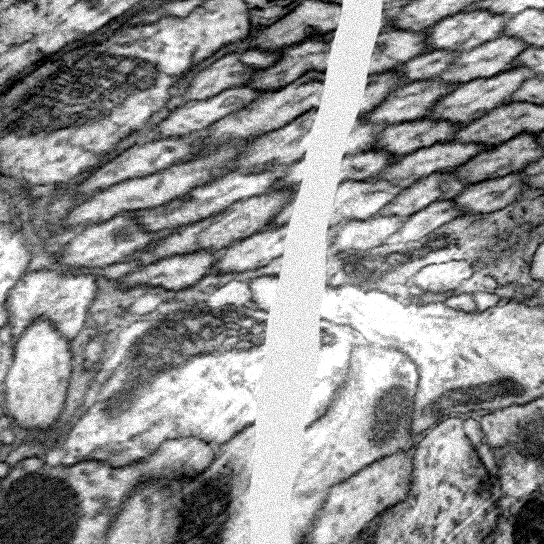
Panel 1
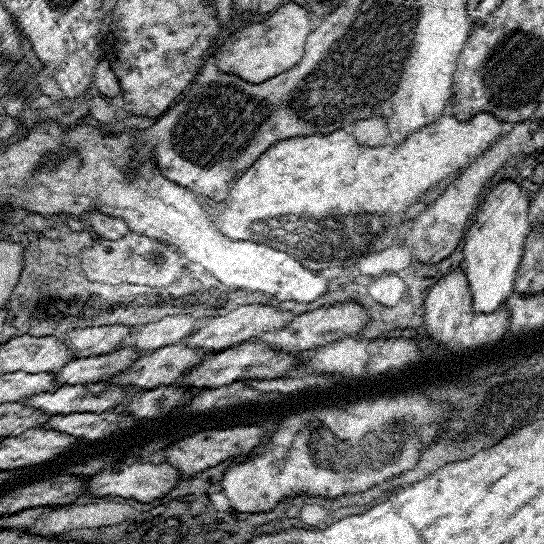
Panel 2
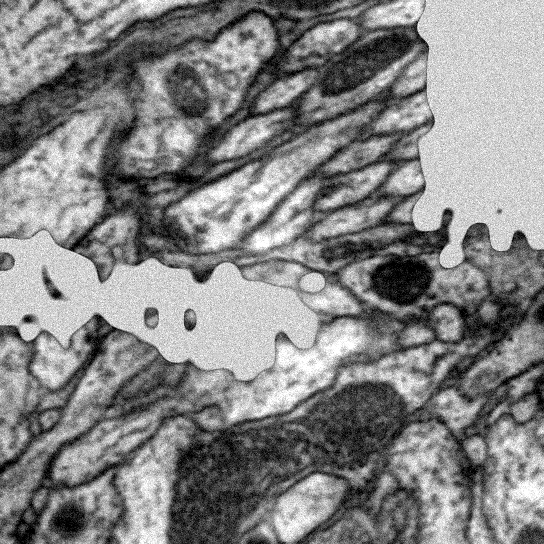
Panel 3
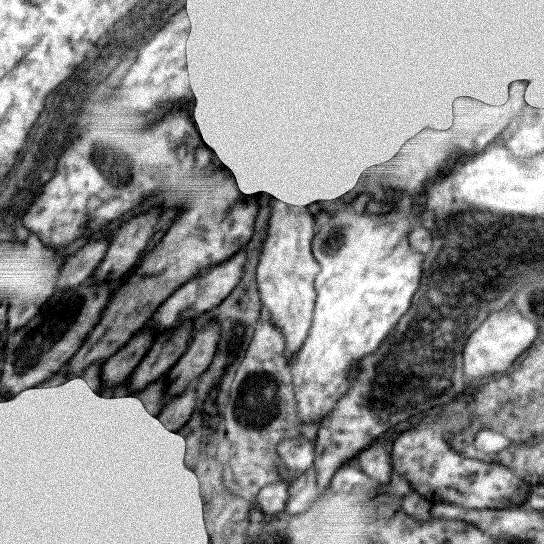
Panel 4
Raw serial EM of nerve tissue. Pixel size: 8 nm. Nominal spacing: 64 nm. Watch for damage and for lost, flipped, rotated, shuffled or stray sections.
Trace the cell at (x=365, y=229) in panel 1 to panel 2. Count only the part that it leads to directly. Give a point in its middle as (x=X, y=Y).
(x=173, y=328)

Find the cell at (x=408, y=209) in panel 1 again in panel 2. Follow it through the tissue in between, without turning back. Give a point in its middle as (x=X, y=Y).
(x=78, y=370)

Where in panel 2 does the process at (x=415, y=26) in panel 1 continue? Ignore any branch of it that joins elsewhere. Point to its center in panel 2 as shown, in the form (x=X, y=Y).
(x=51, y=489)

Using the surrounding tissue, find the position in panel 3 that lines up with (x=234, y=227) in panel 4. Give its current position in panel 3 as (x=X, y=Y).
(x=234, y=228)

